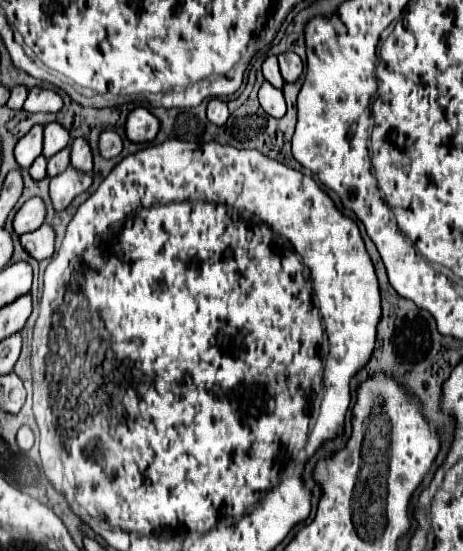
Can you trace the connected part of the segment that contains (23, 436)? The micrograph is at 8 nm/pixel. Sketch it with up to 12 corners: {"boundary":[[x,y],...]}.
{"boundary":[[20,427],[16,441],[22,451],[34,445],[32,429]]}

